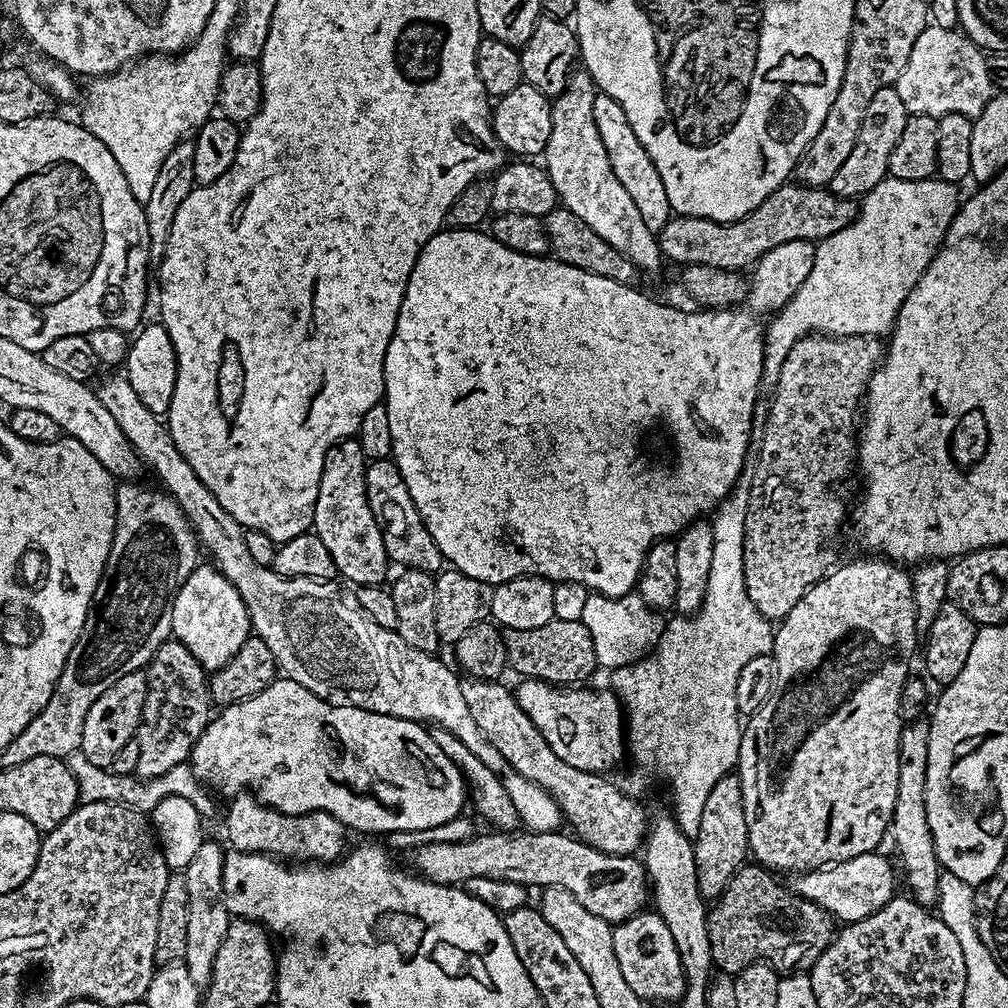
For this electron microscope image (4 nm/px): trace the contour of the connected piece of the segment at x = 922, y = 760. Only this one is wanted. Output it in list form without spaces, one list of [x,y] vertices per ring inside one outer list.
[[[921,718],[905,723],[898,738],[898,798],[890,825],[890,840],[896,843],[896,852],[904,863],[902,880],[908,883],[911,899],[923,908],[931,909],[940,899],[940,859],[932,845],[928,823],[924,821],[924,791],[926,790],[926,758],[930,754],[930,723]]]

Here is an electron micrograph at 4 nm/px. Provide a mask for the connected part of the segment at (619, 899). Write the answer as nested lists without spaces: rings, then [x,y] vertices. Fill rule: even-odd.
[[[489,832],[470,840],[460,842],[426,842],[414,847],[408,854],[411,868],[421,879],[435,884],[460,886],[475,877],[484,877],[498,881],[518,883],[527,888],[560,888],[568,890],[578,899],[590,914],[595,914],[603,921],[615,926],[626,918],[636,915],[650,898],[650,885],[643,861],[637,857],[610,855],[599,848],[592,848],[584,841],[570,835],[555,832],[518,832],[508,835],[501,832]]]

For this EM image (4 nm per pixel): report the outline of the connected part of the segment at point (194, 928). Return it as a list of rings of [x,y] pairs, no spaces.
[[[211,838],[205,839],[195,851],[194,858],[190,858],[190,862],[182,870],[186,882],[186,902],[189,903],[183,962],[190,972],[190,978],[199,986],[207,986],[210,982],[214,970],[214,954],[218,954],[218,946],[222,946],[222,938],[226,938],[230,923],[230,913],[224,904],[222,890],[224,854],[223,847],[219,848]]]

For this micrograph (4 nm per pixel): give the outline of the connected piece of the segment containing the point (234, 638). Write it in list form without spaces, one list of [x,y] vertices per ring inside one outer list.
[[[216,566],[203,568],[192,572],[190,578],[186,578],[186,582],[182,582],[176,592],[172,603],[172,636],[179,644],[186,646],[186,650],[190,650],[194,658],[198,658],[205,673],[211,674],[226,666],[226,662],[230,662],[230,658],[234,658],[234,654],[238,654],[241,646],[248,641],[252,632],[252,619],[248,617],[238,590],[234,590],[232,583],[221,574],[220,569]]]

